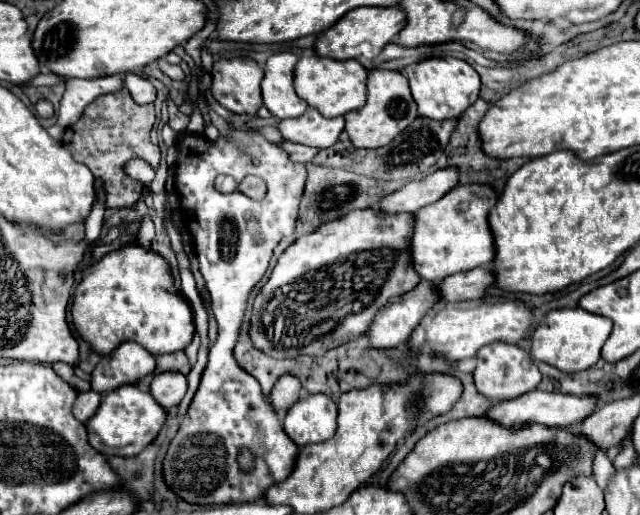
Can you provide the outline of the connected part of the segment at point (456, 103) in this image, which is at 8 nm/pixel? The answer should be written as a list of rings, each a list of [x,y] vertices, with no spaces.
[[[445,57],[445,59],[425,59],[413,63],[403,69],[405,77],[409,79],[413,99],[419,107],[419,115],[443,121],[443,119],[459,119],[463,109],[471,107],[479,97],[479,75],[477,71],[463,59]]]

